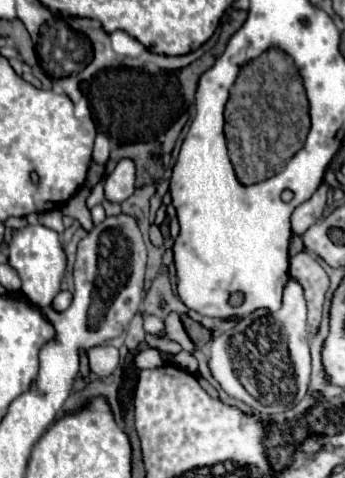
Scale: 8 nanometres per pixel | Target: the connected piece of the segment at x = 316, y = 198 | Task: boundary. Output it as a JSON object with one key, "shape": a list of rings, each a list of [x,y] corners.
{"shape":[[[323,181],[317,191],[311,195],[311,199],[307,199],[305,203],[301,203],[293,215],[291,215],[291,229],[295,235],[303,235],[315,221],[321,219],[323,209],[325,209],[325,201],[327,201],[327,193],[329,193],[329,185]]]}

